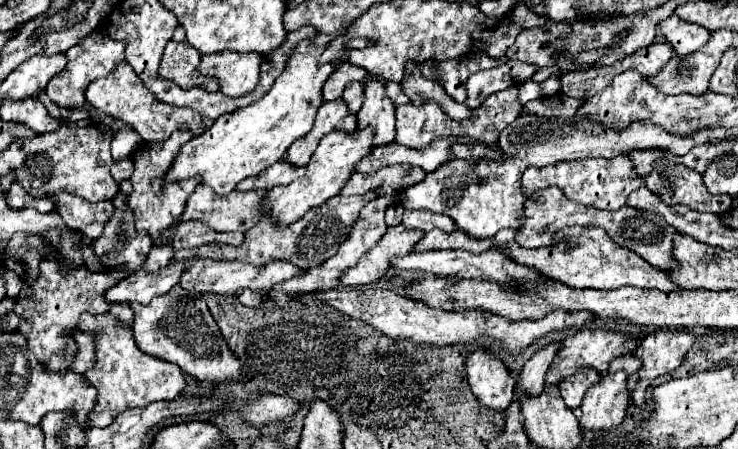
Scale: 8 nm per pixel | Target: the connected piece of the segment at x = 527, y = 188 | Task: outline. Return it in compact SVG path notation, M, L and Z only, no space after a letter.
M625 155L613 159L581 159L581 161L561 161L547 167L529 167L521 177L523 193L527 199L537 197L539 191L555 185L559 187L571 201L595 207L595 209L609 209L615 211L627 203L631 191L643 187L643 181L631 171L631 161Z

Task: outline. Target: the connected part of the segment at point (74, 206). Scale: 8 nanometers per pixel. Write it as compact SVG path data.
M59 193L55 201L55 211L71 229L81 231L89 239L99 239L105 223L115 213L115 205L111 201L87 203L71 193Z

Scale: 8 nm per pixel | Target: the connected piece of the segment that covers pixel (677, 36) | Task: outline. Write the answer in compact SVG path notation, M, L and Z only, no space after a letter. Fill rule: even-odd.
M671 15L669 19L659 23L659 29L665 37L665 41L673 47L673 51L679 57L685 57L689 53L695 53L699 47L703 47L709 39L709 31L701 29L699 25L681 21L677 15Z

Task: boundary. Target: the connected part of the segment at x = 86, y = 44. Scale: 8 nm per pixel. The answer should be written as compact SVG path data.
M97 29L97 33L93 33L91 37L87 37L83 43L71 47L65 57L67 57L67 65L61 73L57 73L45 93L47 97L57 103L59 107L65 107L65 109L77 109L77 107L83 107L85 105L85 89L91 81L95 79L101 79L101 77L107 77L109 73L113 73L117 69L119 63L125 61L123 57L123 49L125 45L121 41L113 41L107 33L103 33L105 29Z

